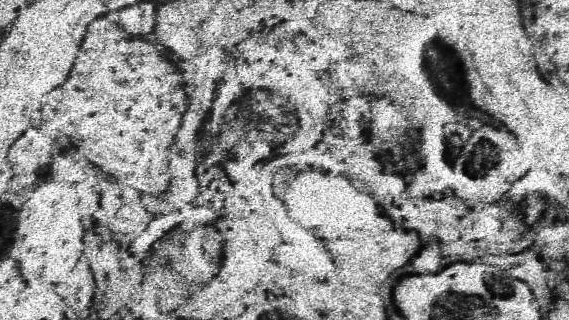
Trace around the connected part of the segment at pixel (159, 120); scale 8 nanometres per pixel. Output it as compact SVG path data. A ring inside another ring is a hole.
M101 16L87 30L71 78L43 98L41 116L37 118L35 128L49 138L67 138L73 144L83 144L83 158L109 174L141 174L157 178L169 166L169 144L177 136L185 110L187 92L179 62L165 58L151 44L125 38L117 24Z

